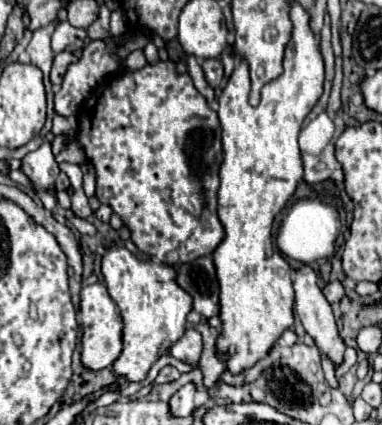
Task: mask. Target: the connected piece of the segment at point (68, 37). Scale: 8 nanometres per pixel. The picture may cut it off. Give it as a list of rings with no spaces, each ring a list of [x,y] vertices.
[[[66,20],[60,22],[54,30],[54,36],[52,36],[52,48],[54,52],[64,52],[64,50],[70,50],[70,52],[80,52],[84,48],[84,40],[78,38],[78,30],[74,26],[70,26]]]

